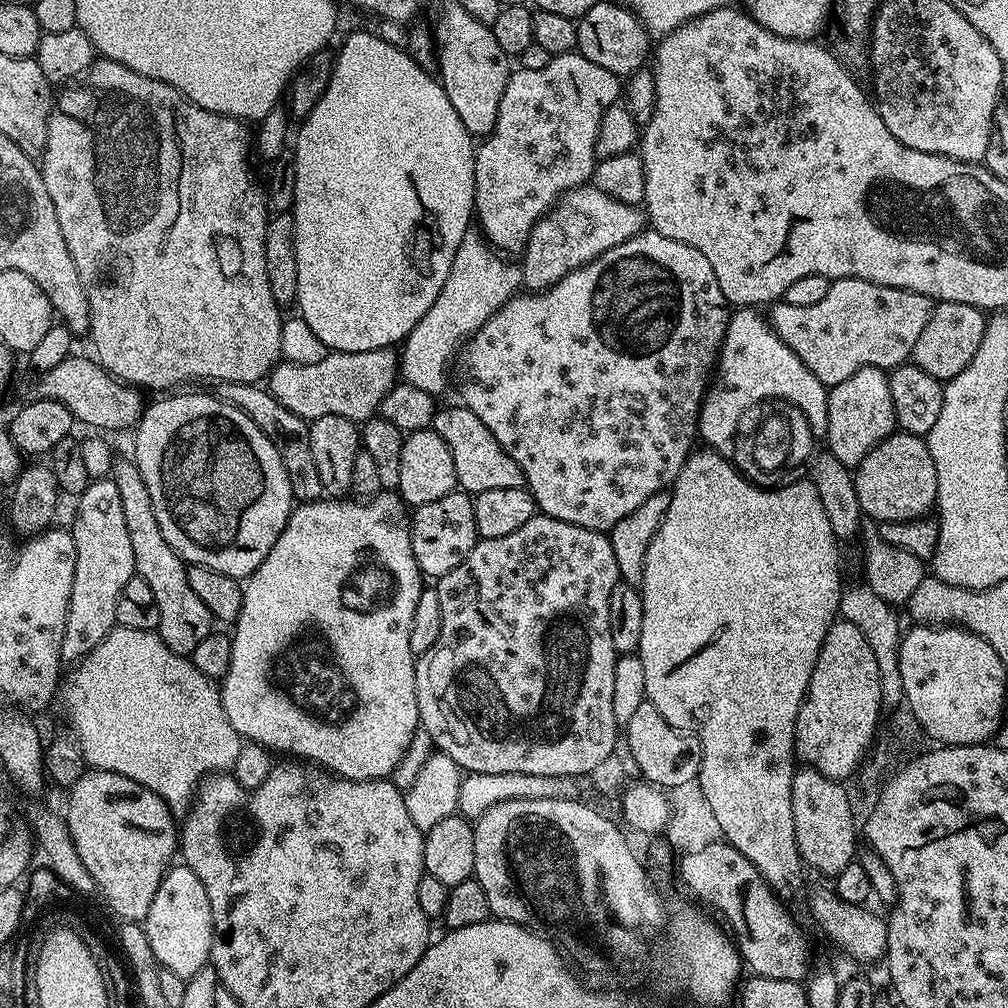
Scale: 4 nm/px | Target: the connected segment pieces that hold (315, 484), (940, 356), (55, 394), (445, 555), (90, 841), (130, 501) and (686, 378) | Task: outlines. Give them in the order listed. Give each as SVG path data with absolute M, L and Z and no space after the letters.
M226 382L219 385L218 395L224 403L242 410L242 414L249 416L254 426L258 426L258 430L262 430L262 434L276 444L290 478L293 501L309 504L311 500L321 499L325 495L322 478L318 478L318 466L314 466L314 454L310 454L309 421L282 406L282 402L278 402L278 398L274 398L274 394L260 384Z
M941 300L933 307L926 330L922 330L922 334L918 334L918 342L914 342L911 363L926 370L926 374L946 382L970 366L970 358L974 358L974 353L978 351L985 330L986 316L981 309L962 302Z
M91 355L68 356L58 366L48 372L39 373L40 381L36 384L35 395L41 400L57 400L70 410L73 421L89 424L89 429L103 430L105 433L120 432L123 428L131 429L143 416L146 400L143 400L141 389L110 375Z
M457 490L446 494L446 498L418 506L411 513L410 546L414 550L414 562L418 562L425 577L439 578L450 574L450 570L454 570L454 566L462 563L470 550L474 550L478 537L472 502L473 497L469 493Z
M95 770L85 771L84 775L76 779L76 783L71 785L68 796L68 812L66 811L66 819L68 821L68 829L70 830L70 838L74 838L74 846L78 846L78 858L82 858L82 862L86 862L86 870L90 870L90 874L94 878L97 889L108 895L108 904L121 917L124 922L142 922L146 918L146 914L150 910L150 902L154 902L154 894L158 894L158 886L162 882L165 872L168 871L173 863L172 855L178 852L178 820L171 808L165 800L158 794L154 794L154 790L150 790L146 786L142 786L138 782L134 782L130 778L126 778L122 774L114 774L113 772L97 772Z
M117 459L112 466L111 480L118 486L118 498L122 498L122 515L126 517L126 526L130 530L130 546L134 549L136 575L144 579L154 593L154 602L158 602L160 626L158 635L176 656L191 657L194 646L202 642L214 630L214 621L210 610L198 599L198 594L190 590L186 562L162 538L158 518L154 518L154 506L150 502L150 490L146 490L146 481L138 470L135 459Z
M645 230L606 250L586 266L566 274L566 278L545 292L511 296L481 328L468 337L458 353L454 372L460 375L460 396L464 399L461 401L463 407L482 418L490 434L498 438L498 446L502 446L502 450L506 450L506 454L522 466L524 483L543 515L607 533L618 521L626 518L626 514L634 514L646 498L671 489L686 458L692 455L692 443L698 440L700 405L704 402L710 377L718 364L729 315L730 305L722 290L718 290L718 278L714 278L714 269L710 267L710 262L706 262L706 257L694 246L686 246L686 242L674 242L674 238Z

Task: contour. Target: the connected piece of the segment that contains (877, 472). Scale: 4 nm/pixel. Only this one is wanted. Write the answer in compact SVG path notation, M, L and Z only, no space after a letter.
M897 430L882 442L878 442L878 446L874 446L874 450L870 450L870 454L862 458L860 465L854 469L854 479L858 502L869 521L872 519L876 520L875 522L898 524L905 520L919 520L927 517L936 503L938 478L934 474L934 458L930 458L928 441L925 437L909 432Z

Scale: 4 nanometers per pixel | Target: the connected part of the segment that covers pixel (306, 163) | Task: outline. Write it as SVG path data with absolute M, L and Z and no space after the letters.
M352 32L334 56L332 77L314 110L303 117L300 133L295 133L294 151L294 202L291 213L296 217L296 257L298 258L298 294L295 307L298 315L322 338L322 342L333 352L365 352L399 345L418 326L422 314L434 306L446 274L454 262L454 254L474 220L474 166L476 148L474 137L462 126L462 118L450 106L446 90L431 71L415 60L405 49L375 36L372 32Z

